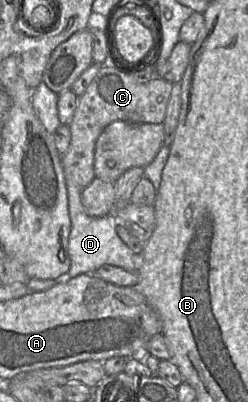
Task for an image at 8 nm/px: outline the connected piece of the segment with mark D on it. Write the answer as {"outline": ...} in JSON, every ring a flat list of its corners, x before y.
{"outline":[[65,177,67,194,68,194,68,210,71,221,71,229,68,241,68,253,70,257,69,271,60,276,58,279,39,280,29,279,26,286,30,292,45,291,61,281,66,281,80,274,92,274,103,265,113,265,121,267,127,271,138,272,139,256,134,254,128,246,119,238,116,233,116,225,118,223,114,213,110,213,103,217,88,216,81,203,82,189,72,180,72,177]]}

